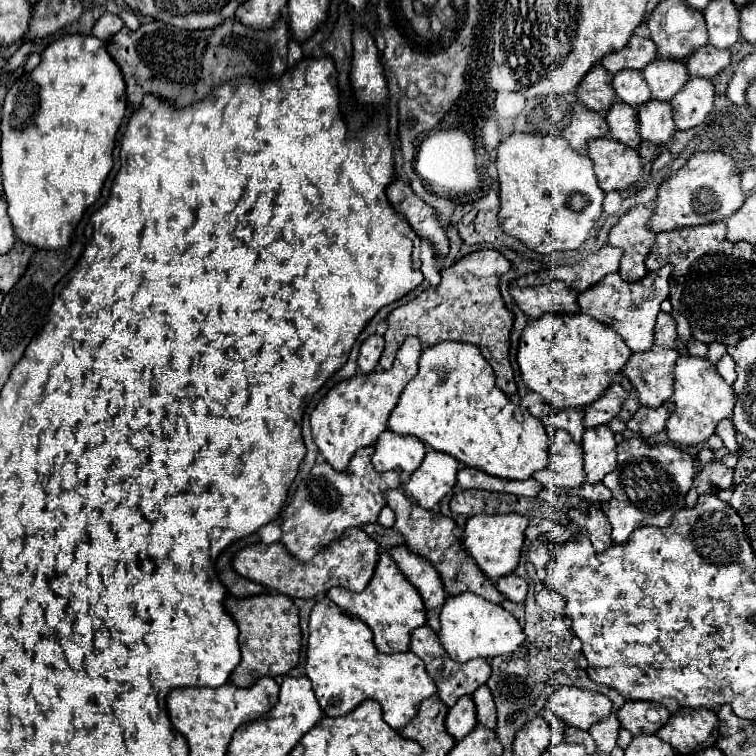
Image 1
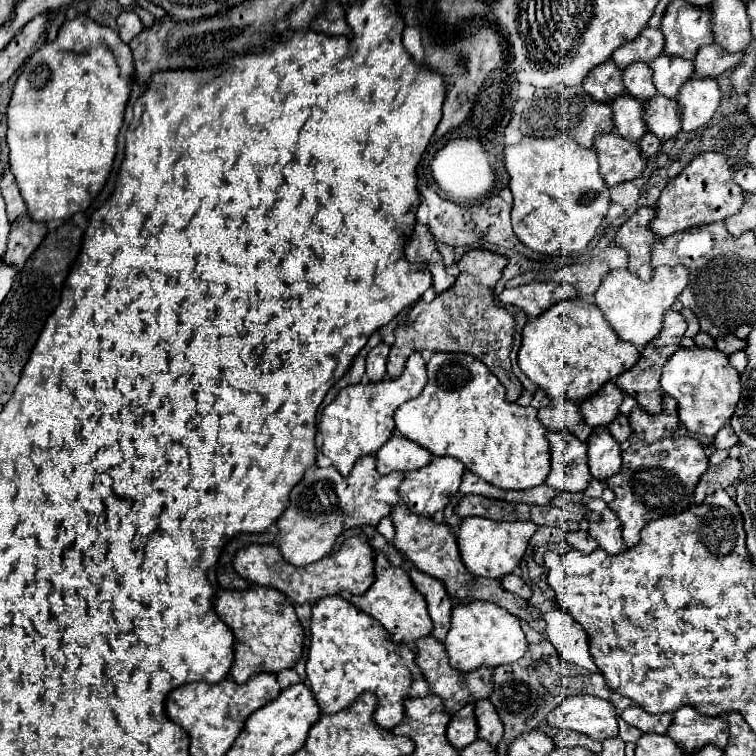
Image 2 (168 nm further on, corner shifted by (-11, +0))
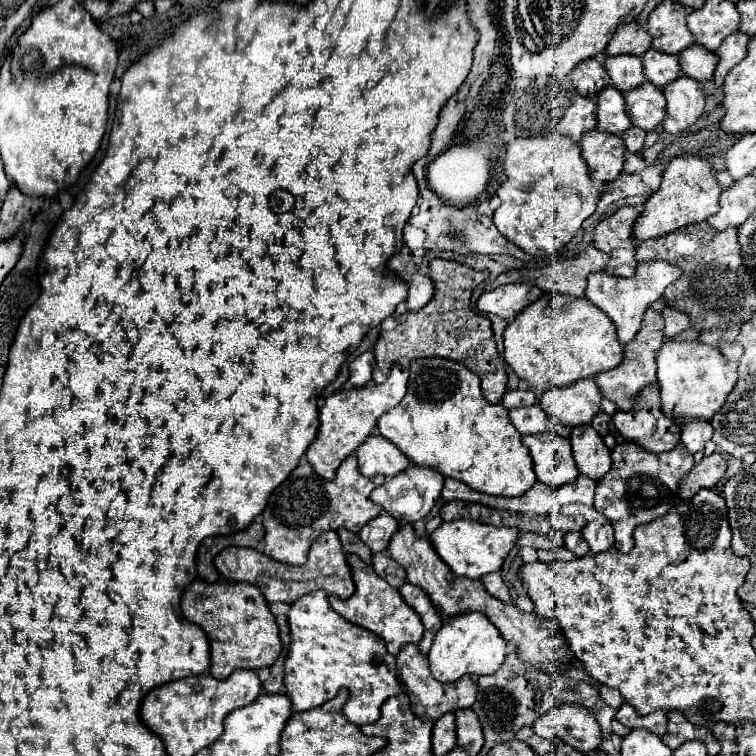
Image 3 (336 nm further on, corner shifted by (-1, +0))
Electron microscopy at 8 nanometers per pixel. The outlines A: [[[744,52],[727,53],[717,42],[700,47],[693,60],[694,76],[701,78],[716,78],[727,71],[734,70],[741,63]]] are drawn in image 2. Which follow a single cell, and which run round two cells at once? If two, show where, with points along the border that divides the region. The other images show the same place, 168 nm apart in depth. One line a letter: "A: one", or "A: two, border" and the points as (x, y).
A: one

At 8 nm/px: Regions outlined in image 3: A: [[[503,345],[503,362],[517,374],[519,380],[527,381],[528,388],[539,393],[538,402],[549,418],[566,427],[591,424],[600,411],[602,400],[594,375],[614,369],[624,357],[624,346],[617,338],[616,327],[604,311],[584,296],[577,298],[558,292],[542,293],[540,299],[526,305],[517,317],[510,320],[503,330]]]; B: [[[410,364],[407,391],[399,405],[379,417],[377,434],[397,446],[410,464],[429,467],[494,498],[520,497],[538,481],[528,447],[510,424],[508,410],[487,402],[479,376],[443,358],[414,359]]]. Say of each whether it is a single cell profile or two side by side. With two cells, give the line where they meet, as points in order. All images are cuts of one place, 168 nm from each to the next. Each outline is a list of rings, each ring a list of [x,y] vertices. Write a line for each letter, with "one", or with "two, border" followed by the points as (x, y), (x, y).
A: two, border (593, 378), (580, 378), (567, 385), (550, 387), (539, 393)
B: one

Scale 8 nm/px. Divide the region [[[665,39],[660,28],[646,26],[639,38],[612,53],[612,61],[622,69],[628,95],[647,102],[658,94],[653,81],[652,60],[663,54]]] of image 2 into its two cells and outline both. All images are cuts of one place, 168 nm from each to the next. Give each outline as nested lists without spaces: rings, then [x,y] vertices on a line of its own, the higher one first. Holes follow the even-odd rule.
[[[646,26],[639,34],[639,38],[616,49],[611,58],[622,70],[632,63],[651,64],[652,60],[663,54],[664,43],[665,39],[660,28],[653,29]]]
[[[638,62],[625,67],[622,70],[622,81],[628,95],[632,95],[640,102],[647,102],[658,94],[650,64]]]

